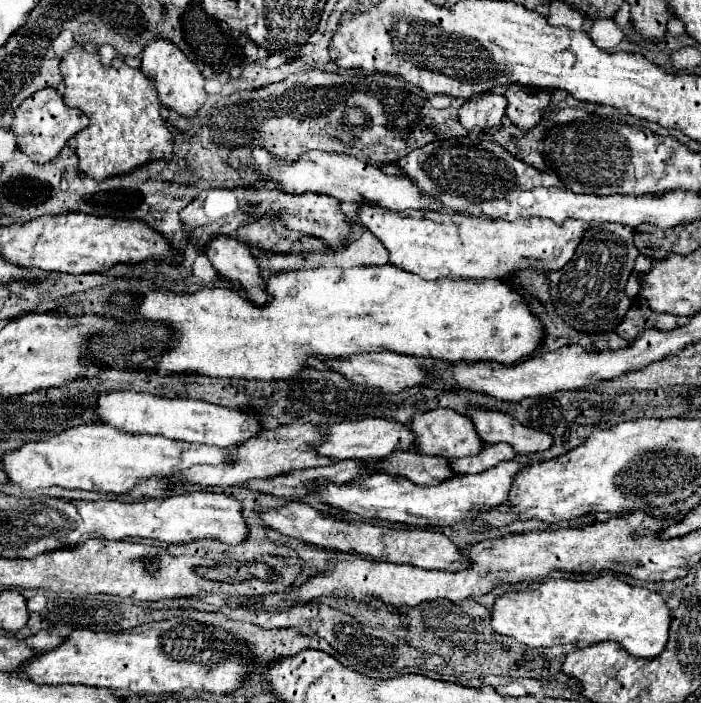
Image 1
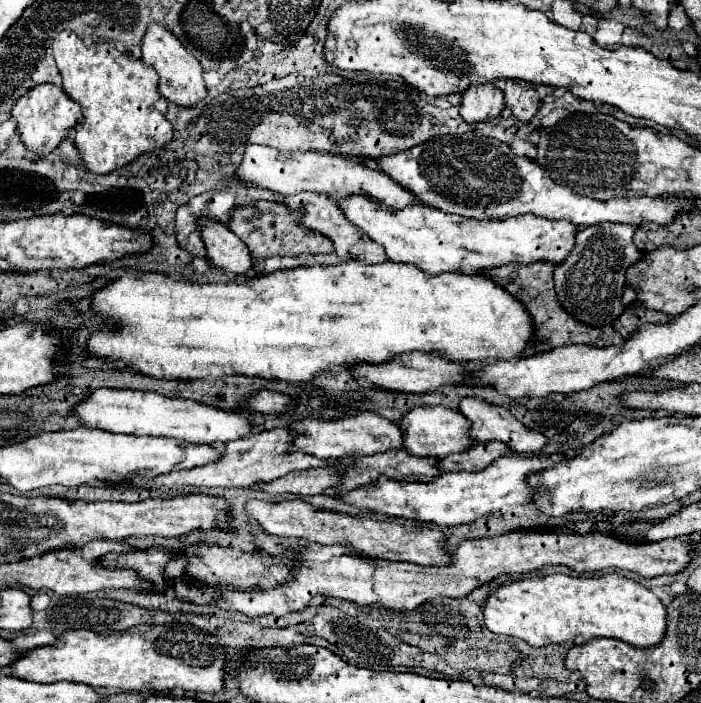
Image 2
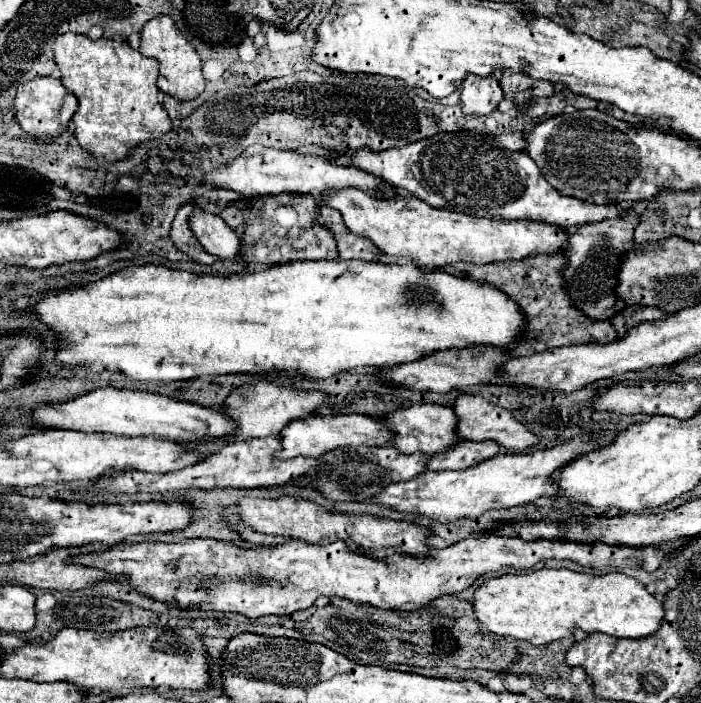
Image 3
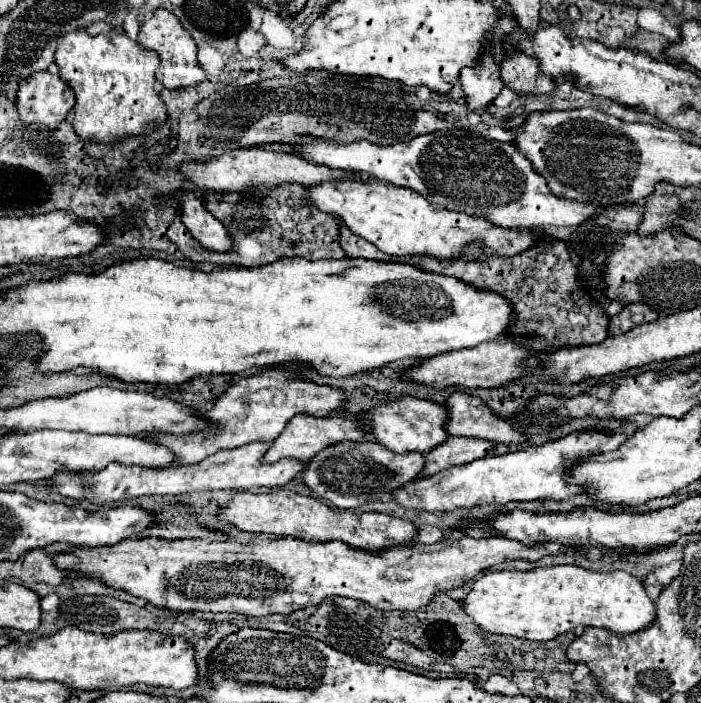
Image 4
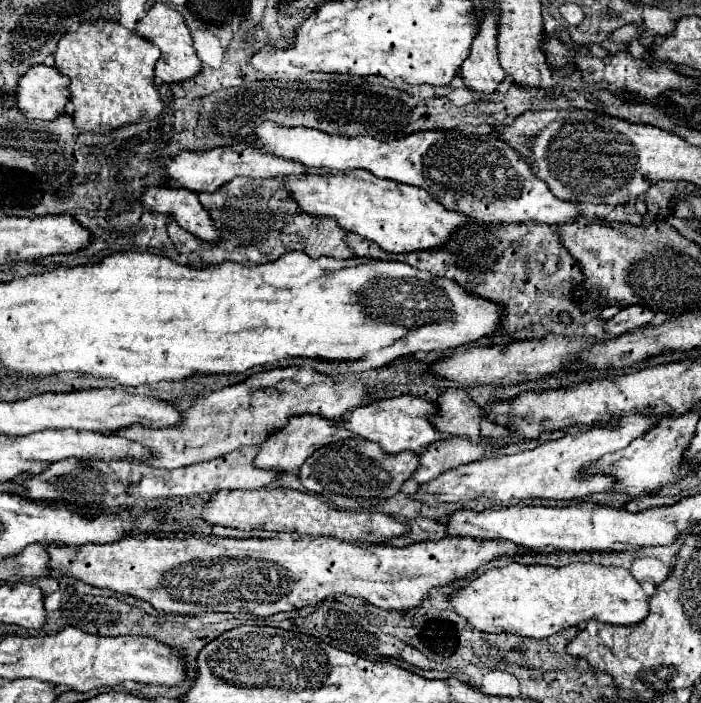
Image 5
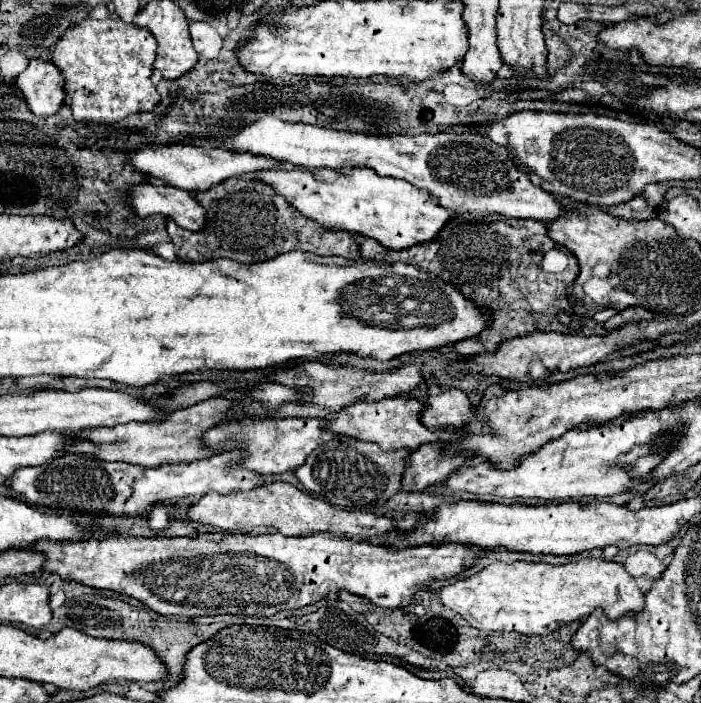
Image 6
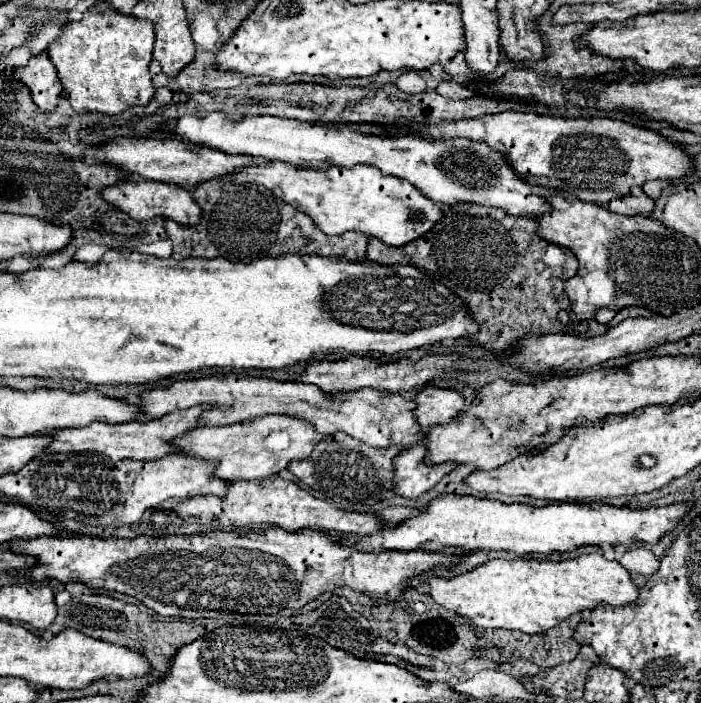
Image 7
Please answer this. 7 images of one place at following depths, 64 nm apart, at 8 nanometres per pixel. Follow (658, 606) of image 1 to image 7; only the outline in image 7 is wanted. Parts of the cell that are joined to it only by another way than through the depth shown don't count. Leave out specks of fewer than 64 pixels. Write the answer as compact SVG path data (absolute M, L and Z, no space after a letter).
M584 554L576 560L552 562L552 560L490 560L476 570L442 580L428 580L430 596L444 608L454 610L460 616L466 616L480 628L504 628L504 630L520 630L526 634L542 634L554 626L558 626L568 616L594 610L600 604L608 606L628 606L638 602L638 588L634 586L628 570L616 560L606 560L602 554Z

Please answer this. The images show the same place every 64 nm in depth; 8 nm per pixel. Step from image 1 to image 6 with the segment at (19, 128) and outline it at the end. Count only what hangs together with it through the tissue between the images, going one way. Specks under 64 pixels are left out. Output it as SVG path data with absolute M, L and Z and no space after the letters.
M32 60L16 78L16 86L36 116L54 116L64 104L64 76L52 62Z

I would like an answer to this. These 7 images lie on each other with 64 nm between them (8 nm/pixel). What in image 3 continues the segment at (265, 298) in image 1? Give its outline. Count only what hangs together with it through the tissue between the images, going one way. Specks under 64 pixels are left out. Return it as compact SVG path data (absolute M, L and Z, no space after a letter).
M192 212L192 232L198 236L202 248L216 256L218 260L242 262L240 260L240 240L224 224L220 216L208 212Z

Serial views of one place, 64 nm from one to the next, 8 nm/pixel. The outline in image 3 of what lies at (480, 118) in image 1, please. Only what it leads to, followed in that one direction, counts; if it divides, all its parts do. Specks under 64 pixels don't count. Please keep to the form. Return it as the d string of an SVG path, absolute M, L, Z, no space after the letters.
M466 76L462 84L462 112L470 116L488 116L504 98L504 92L494 76Z

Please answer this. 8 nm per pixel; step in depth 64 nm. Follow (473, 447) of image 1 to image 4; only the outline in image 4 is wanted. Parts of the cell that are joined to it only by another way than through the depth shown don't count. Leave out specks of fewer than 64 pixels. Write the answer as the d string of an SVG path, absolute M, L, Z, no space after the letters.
M412 396L400 398L400 402L392 402L386 406L380 406L376 410L370 410L360 418L362 424L368 424L372 428L372 436L376 436L376 442L388 446L396 454L406 454L406 452L430 452L442 442L446 442L448 432L448 408L440 406L436 402L428 400L416 400Z

